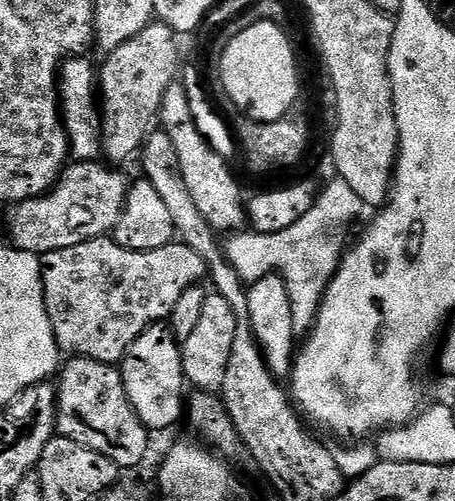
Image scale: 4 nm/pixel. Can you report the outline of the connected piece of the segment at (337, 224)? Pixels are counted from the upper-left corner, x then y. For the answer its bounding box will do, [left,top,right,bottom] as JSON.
[224,177,367,337]

